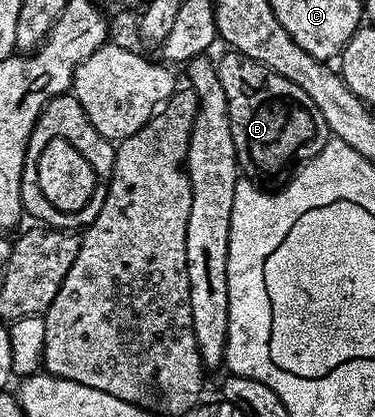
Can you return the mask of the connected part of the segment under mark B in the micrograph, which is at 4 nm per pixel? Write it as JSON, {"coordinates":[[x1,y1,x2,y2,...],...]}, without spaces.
{"coordinates":[[226,50,222,57,217,57,216,63,220,86,224,86,224,94,228,98,232,142,236,142,238,167,247,177,258,182,278,180,282,175,285,177,291,170,306,164,316,154,320,154,320,150,324,150,326,141,332,136,329,127,320,110,316,108,316,102,308,98,308,94,304,94,304,90,300,90,296,82,288,82,288,78,276,74,276,70,264,66,259,60,253,60,233,50]]}

